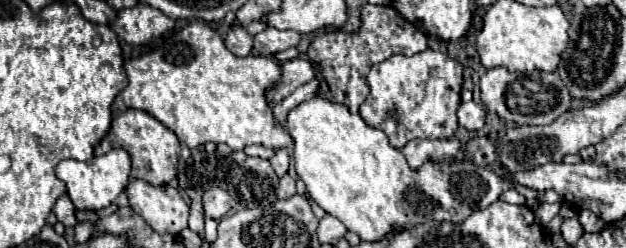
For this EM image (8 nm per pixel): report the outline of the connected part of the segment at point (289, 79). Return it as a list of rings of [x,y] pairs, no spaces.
[[[296,57],[292,61],[286,61],[282,63],[282,83],[268,91],[268,99],[272,101],[272,105],[276,105],[284,97],[288,97],[296,87],[312,81],[314,77],[316,77],[316,69],[310,59]]]

